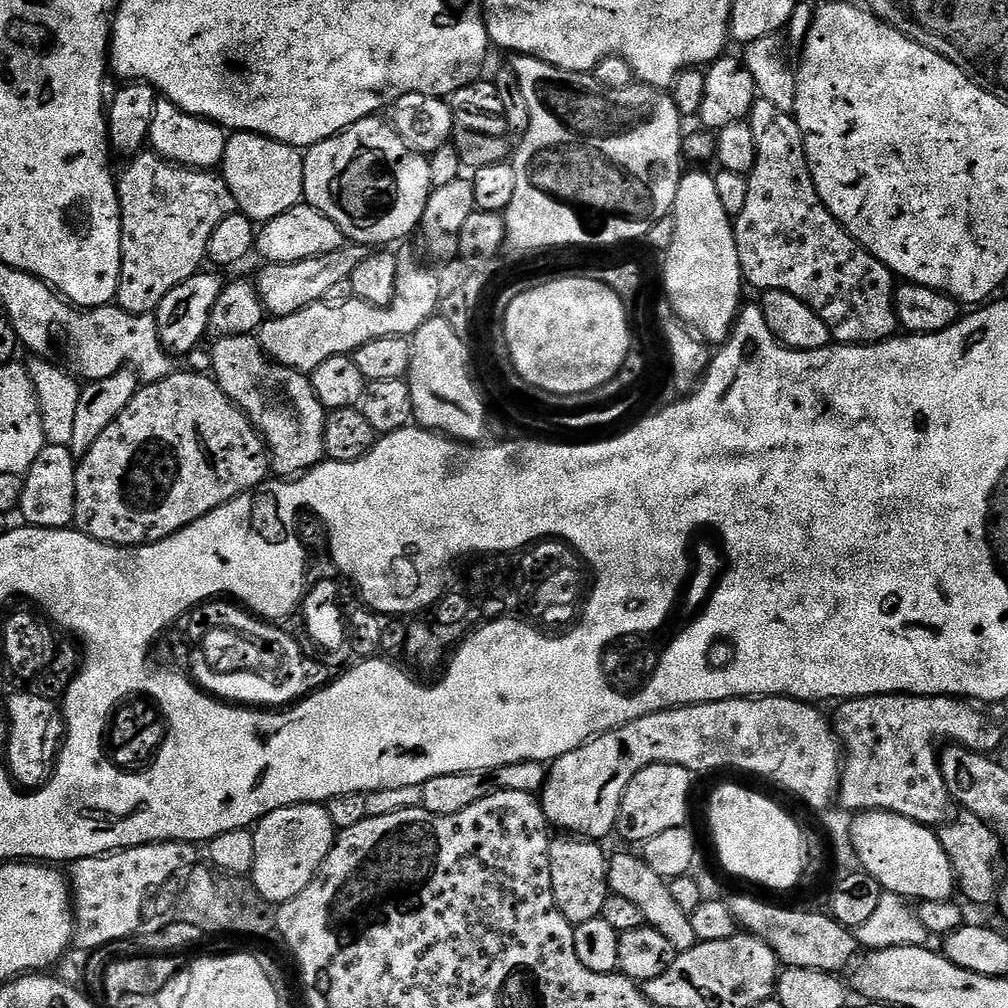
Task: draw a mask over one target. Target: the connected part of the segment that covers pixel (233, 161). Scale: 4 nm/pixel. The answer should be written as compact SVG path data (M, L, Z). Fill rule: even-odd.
M232 132L226 142L222 175L230 194L234 194L237 209L250 217L253 222L263 222L286 214L295 204L304 200L304 158L299 148L291 148L277 140L259 136L253 132Z

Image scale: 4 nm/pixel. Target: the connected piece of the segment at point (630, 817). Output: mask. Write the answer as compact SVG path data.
M651 764L646 766L646 770L638 770L622 798L620 817L616 823L618 836L636 844L632 846L640 846L665 830L685 827L689 823L688 799L692 796L692 780L693 773L677 764Z

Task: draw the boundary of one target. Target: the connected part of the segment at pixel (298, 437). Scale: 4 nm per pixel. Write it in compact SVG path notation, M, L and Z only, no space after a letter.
M222 336L215 341L212 348L212 369L220 389L231 398L237 408L241 408L248 416L256 431L264 437L270 453L270 468L277 477L296 478L325 459L324 435L328 421L326 409L314 390L311 379L305 373L293 368L281 368L272 363L262 350L259 339L251 336Z

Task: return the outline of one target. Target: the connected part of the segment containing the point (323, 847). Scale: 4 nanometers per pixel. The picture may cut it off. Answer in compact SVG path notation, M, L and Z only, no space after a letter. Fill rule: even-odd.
M323 803L295 804L266 814L252 832L254 866L250 879L258 894L273 906L285 904L290 898L302 894L316 877L326 854L330 854L337 835L338 830L334 822L330 822L330 814Z

